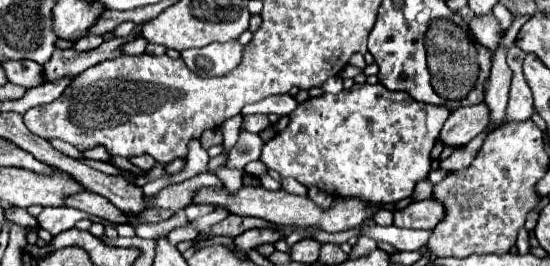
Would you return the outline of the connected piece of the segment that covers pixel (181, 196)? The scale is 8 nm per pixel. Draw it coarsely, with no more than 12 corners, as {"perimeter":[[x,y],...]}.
{"perimeter":[[198,174],[144,196],[148,208],[180,210],[200,188],[222,188],[216,174]]}

